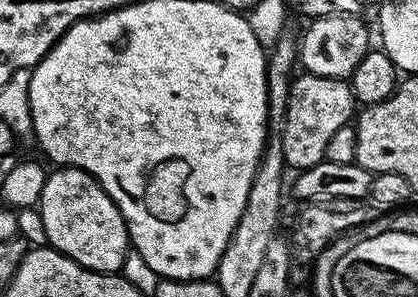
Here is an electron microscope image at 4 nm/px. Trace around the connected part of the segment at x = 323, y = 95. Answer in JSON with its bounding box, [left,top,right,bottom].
[281,73,354,172]

